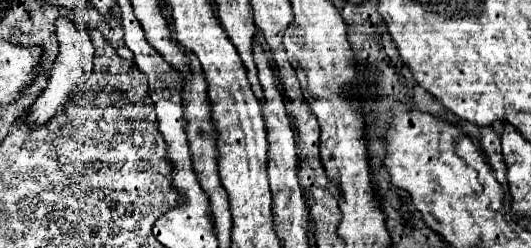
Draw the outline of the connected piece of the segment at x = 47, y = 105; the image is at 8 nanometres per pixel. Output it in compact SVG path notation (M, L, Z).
M57 18L55 34L57 34L57 40L59 40L59 54L57 54L57 60L51 66L51 76L49 76L47 88L41 92L41 96L31 106L29 122L35 124L35 126L41 126L49 118L53 118L59 112L59 108L67 102L67 98L75 90L75 86L83 84L93 72L95 46L93 46L89 34L85 30L77 30L77 26L73 22L69 22L69 18Z

